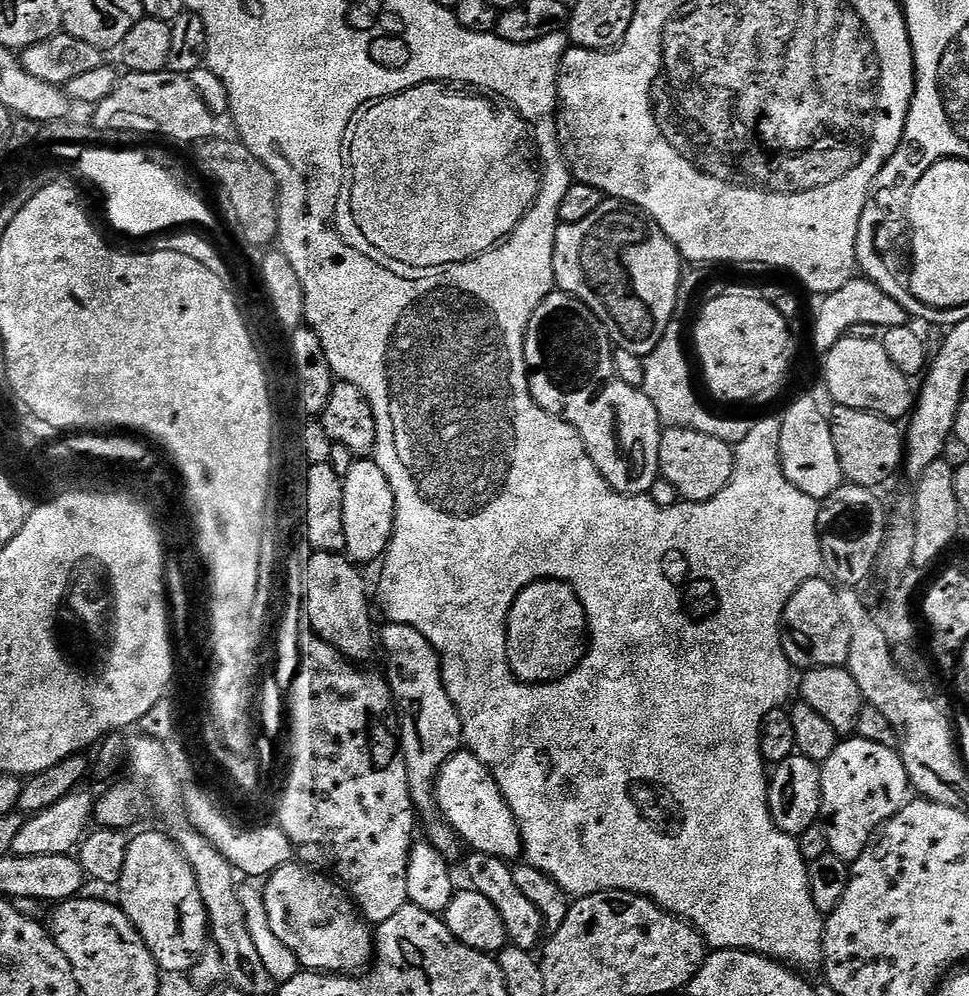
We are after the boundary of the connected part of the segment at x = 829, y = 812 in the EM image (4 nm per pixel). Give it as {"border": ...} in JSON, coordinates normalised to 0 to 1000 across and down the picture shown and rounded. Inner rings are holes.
{"border":[[[886,741],[866,744],[846,772],[848,809],[845,826],[852,837],[854,854],[865,861],[882,865],[901,846],[904,834],[938,806],[939,788],[935,769],[925,751],[906,749]]]}

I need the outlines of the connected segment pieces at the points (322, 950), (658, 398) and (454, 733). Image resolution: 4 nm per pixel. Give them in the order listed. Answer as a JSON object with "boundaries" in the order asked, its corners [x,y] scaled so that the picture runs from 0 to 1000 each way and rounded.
{"boundaries":[[[[302,865],[283,873],[271,885],[270,895],[283,938],[299,950],[315,973],[340,978],[367,978],[385,963],[385,933],[372,919],[362,900],[344,881]]],[[[695,319],[690,327],[687,327],[687,333],[683,337],[683,342],[679,343],[679,347],[671,353],[669,357],[664,358],[666,379],[662,393],[665,393],[671,404],[675,405],[675,410],[679,413],[682,429],[685,430],[703,430],[706,426],[712,426],[712,431],[720,432],[721,435],[732,436],[733,439],[747,443],[753,447],[762,447],[766,444],[766,440],[770,440],[774,429],[773,423],[764,422],[762,420],[745,420],[735,416],[725,410],[722,406],[714,386],[714,376],[710,367],[710,359],[704,347],[704,333],[706,329],[702,320]]],[[[404,624],[397,626],[397,628],[396,632],[394,630],[391,632],[390,647],[394,652],[394,659],[396,655],[397,665],[400,666],[398,682],[405,694],[407,718],[411,724],[413,751],[417,754],[417,764],[421,774],[423,801],[430,816],[449,816],[451,814],[450,778],[454,776],[456,769],[469,756],[476,754],[479,747],[477,725],[469,705],[462,700],[462,694],[458,688],[456,673],[454,672],[454,659],[448,653],[448,649],[444,649],[444,645],[440,640],[431,637],[431,633],[427,633],[423,629],[415,629]]]]}

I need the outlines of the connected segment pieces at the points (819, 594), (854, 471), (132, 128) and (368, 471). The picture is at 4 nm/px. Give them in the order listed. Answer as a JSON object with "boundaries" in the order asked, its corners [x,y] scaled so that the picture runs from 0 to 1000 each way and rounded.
{"boundaries":[[[[858,581],[828,584],[815,600],[805,629],[805,644],[818,672],[865,671],[874,668],[877,657],[877,633],[869,612],[865,612],[865,590]]],[[[866,408],[860,411],[857,414],[857,423],[861,451],[864,452],[872,483],[891,490],[907,491],[907,486],[914,485],[925,473],[928,475],[933,465],[935,438],[930,427],[904,414]]],[[[132,72],[125,75],[118,94],[99,105],[98,128],[108,129],[111,133],[141,133],[144,137],[170,137],[173,143],[183,140],[205,140],[215,137],[220,130],[220,118],[216,116],[220,108],[211,101],[208,93],[202,89],[201,79],[185,76],[183,72]]],[[[372,460],[354,480],[355,503],[353,504],[353,524],[357,536],[355,554],[368,568],[384,566],[393,561],[405,543],[405,533],[409,527],[409,501],[407,492],[388,467],[387,461]]]]}

